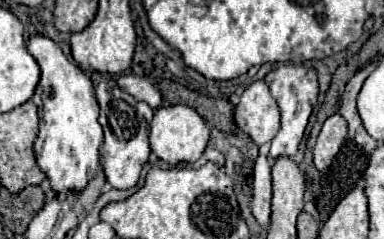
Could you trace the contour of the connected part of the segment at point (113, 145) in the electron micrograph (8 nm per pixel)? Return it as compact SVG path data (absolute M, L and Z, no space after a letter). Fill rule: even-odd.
M104 78L96 86L96 98L100 104L98 122L104 128L104 144L100 148L100 154L102 154L100 160L104 166L106 180L116 190L134 188L138 184L142 166L148 162L148 156L150 156L150 144L148 144L150 124L148 124L148 120L152 120L154 110L146 102L136 100L134 96L120 90L114 78Z

